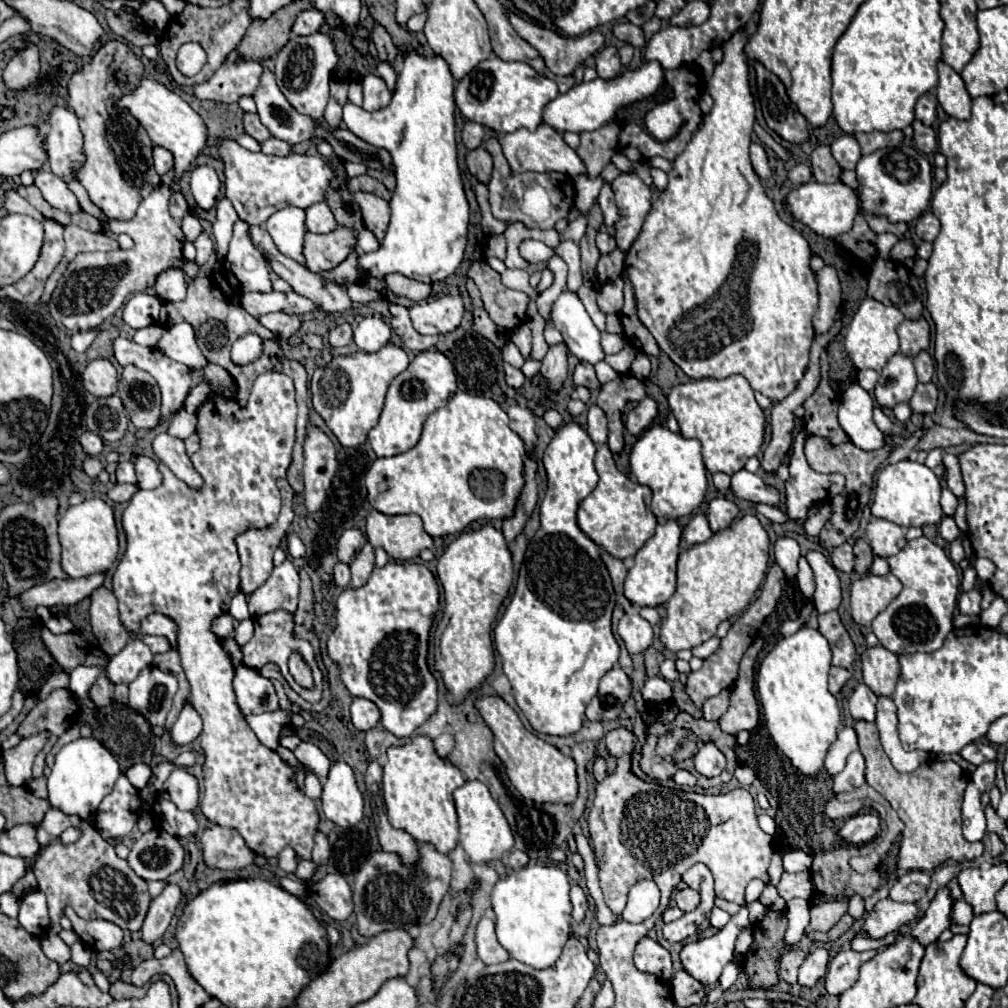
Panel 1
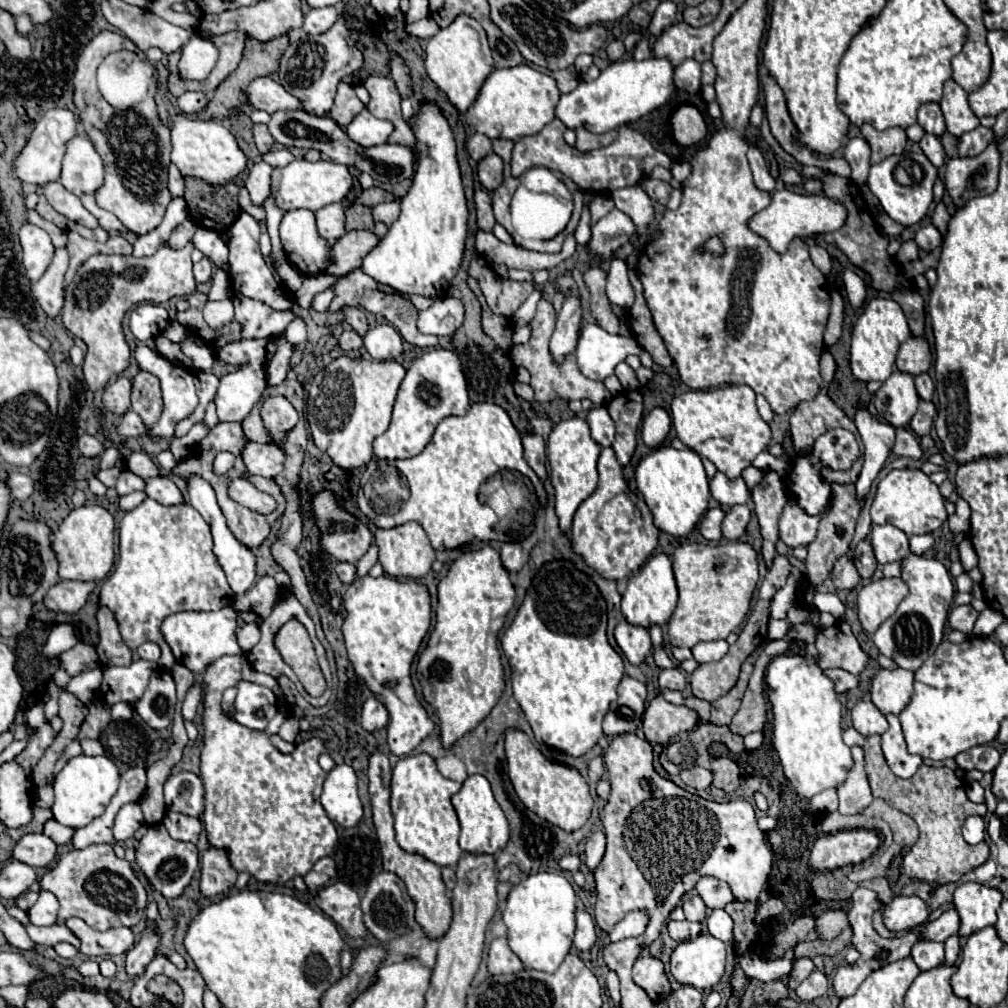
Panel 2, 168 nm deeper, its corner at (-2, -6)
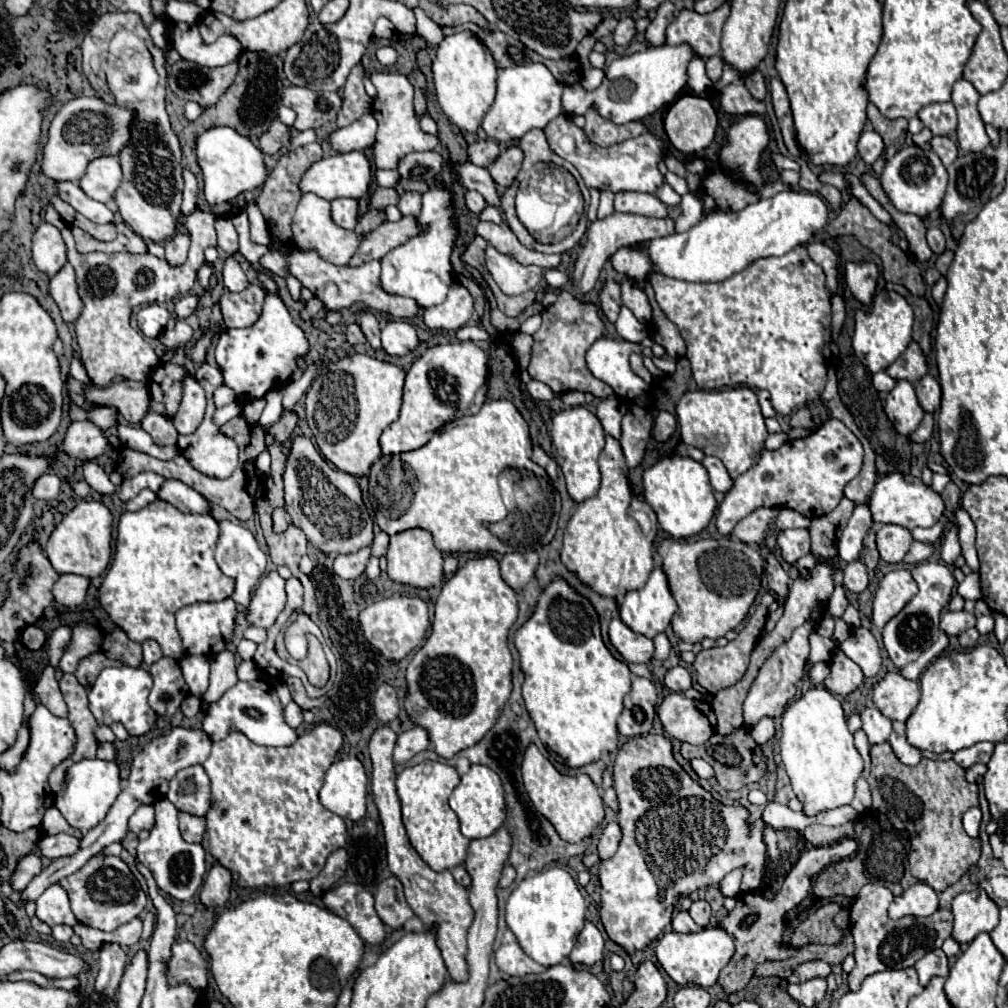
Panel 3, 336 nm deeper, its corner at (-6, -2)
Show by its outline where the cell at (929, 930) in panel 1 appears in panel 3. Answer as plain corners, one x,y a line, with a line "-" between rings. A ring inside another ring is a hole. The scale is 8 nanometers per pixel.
935,948
935,950
927,952
921,960
917,960
915,970
919,974
921,986
925,986
929,982
929,978
933,978
933,976
947,976
949,974
949,966
947,966
945,952
941,948

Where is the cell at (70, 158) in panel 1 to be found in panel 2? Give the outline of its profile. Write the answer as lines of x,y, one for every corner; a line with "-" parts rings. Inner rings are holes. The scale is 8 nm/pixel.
79,132
69,144
63,160
63,172
59,182
75,196
95,194
105,178
105,168
101,156
95,152
93,144
85,134

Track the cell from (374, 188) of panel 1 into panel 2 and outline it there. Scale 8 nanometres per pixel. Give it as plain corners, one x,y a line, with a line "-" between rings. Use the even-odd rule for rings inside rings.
367,188
367,190
363,190
363,194
359,196
359,202
363,204
363,206
369,206
369,208
373,208
373,206
377,206
377,204
381,204
381,202
391,202
393,200
393,194
389,194
389,192
385,192
385,190
381,190
381,188

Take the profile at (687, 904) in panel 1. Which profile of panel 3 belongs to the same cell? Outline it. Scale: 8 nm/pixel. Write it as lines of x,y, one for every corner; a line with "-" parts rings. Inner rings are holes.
697,900
697,902
691,904
689,914
691,914
691,918
693,918
699,926
707,926
707,924
709,924
709,918
711,918
711,906
709,906
707,900

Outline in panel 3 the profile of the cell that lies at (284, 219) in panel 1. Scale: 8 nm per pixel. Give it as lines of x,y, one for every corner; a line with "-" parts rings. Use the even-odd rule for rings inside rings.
305,194
299,200
291,228
293,228
293,246
295,248
299,248
301,252
315,250
319,254
319,258
323,258
331,264
347,264
359,246
359,238
355,232
341,230
339,226
333,226
329,202
323,198
317,198
317,194

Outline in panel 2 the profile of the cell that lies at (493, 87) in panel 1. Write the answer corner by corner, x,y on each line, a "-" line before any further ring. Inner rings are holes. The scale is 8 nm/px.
519,64
513,68
493,70
485,80
479,98
467,110
465,120
473,126
475,132
485,134
487,138
507,138
519,140
523,136
537,134
545,124
555,118
555,106
559,102
559,88
555,80
529,64

